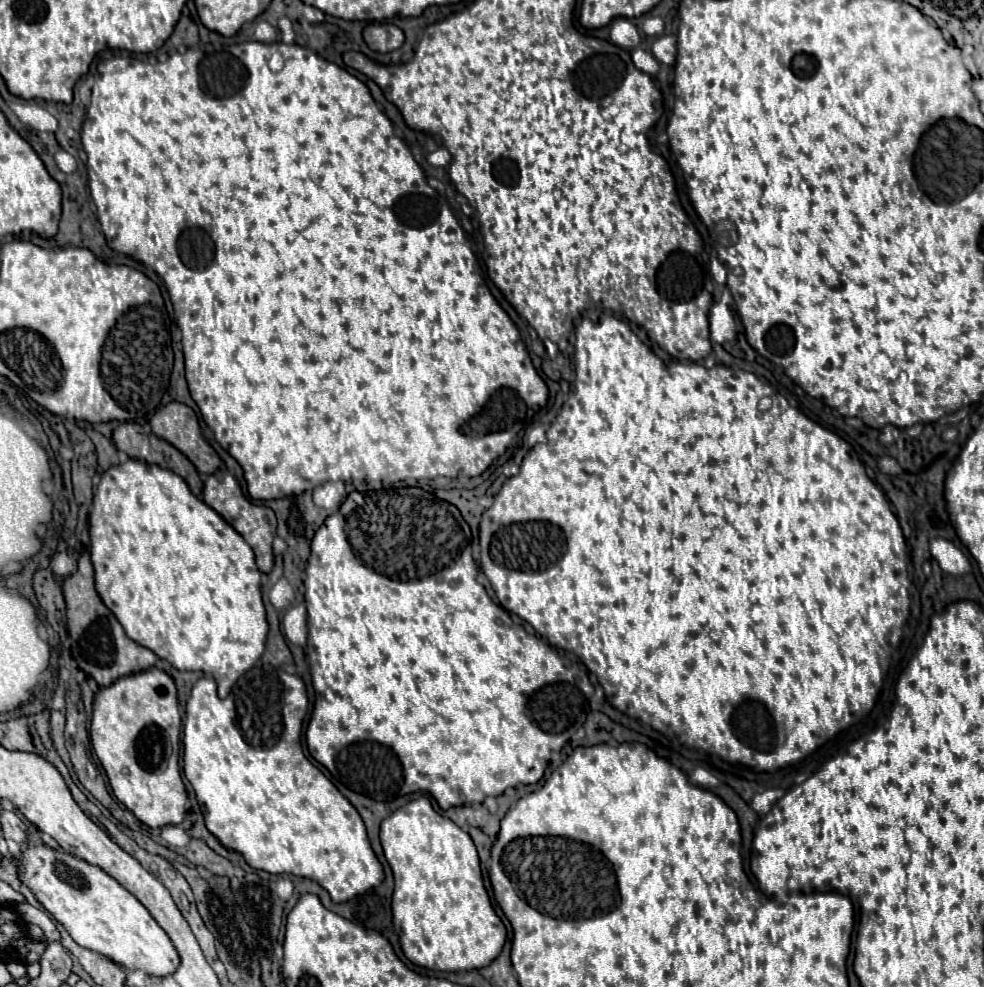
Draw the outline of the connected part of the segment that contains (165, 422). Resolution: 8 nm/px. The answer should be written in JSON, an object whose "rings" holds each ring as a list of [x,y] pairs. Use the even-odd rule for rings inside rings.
{"rings":[[[166,404],[150,418],[150,428],[158,438],[170,442],[174,448],[186,454],[186,458],[190,458],[190,462],[196,466],[198,474],[210,476],[218,470],[220,458],[214,448],[206,440],[202,440],[198,418],[186,404]]]}

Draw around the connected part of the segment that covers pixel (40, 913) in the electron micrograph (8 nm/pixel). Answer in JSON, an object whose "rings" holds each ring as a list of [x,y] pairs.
{"rings":[[[20,903],[19,906],[16,906],[16,909],[19,907],[19,913],[23,921],[27,923],[32,923],[39,926],[48,941],[59,941],[61,940],[60,932],[56,928],[55,924],[48,916],[46,911],[40,910],[33,907],[28,903]]]}

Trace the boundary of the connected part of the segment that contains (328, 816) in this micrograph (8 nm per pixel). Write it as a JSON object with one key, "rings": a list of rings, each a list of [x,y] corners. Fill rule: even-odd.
{"rings":[[[264,664],[254,666],[234,684],[232,692],[224,700],[220,700],[216,696],[214,678],[202,676],[194,684],[190,698],[186,702],[186,722],[184,722],[184,738],[182,738],[182,742],[184,742],[184,774],[186,774],[188,782],[192,784],[200,806],[204,808],[204,824],[206,824],[208,832],[212,832],[224,848],[240,852],[244,856],[246,864],[256,868],[256,870],[264,870],[270,874],[284,874],[286,872],[286,874],[314,880],[324,890],[328,890],[328,894],[334,902],[346,902],[358,894],[364,894],[366,890],[370,890],[374,886],[380,886],[384,882],[384,872],[382,872],[382,864],[378,862],[378,858],[376,858],[376,854],[368,842],[364,822],[362,822],[360,814],[356,812],[356,808],[338,792],[338,788],[302,752],[300,734],[302,734],[302,722],[304,722],[306,710],[308,710],[308,696],[306,696],[304,682],[298,676],[292,676],[280,668],[272,668],[272,666],[264,666]]]}

